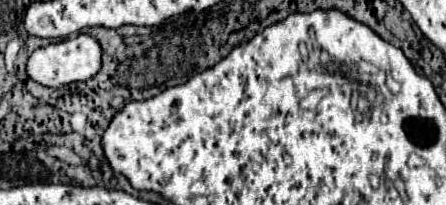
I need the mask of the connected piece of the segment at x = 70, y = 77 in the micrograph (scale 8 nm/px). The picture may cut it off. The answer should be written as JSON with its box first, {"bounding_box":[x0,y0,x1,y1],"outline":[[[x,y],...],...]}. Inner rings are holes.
{"bounding_box":[26,35,102,87],"outline":[[[76,35],[58,43],[50,43],[48,47],[36,49],[26,65],[26,71],[30,75],[30,79],[38,81],[40,85],[46,87],[62,87],[68,83],[76,83],[76,81],[88,81],[90,77],[94,77],[102,67],[102,47],[100,43],[92,37],[92,35]]]}

